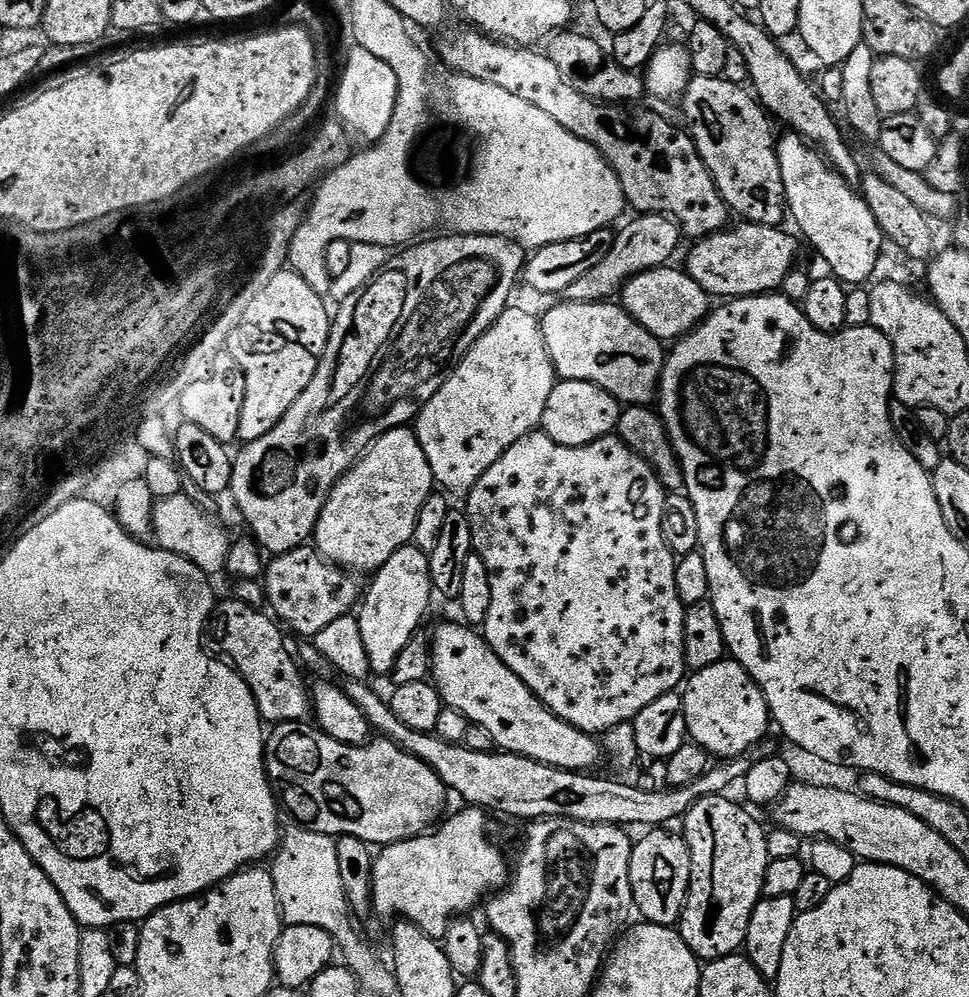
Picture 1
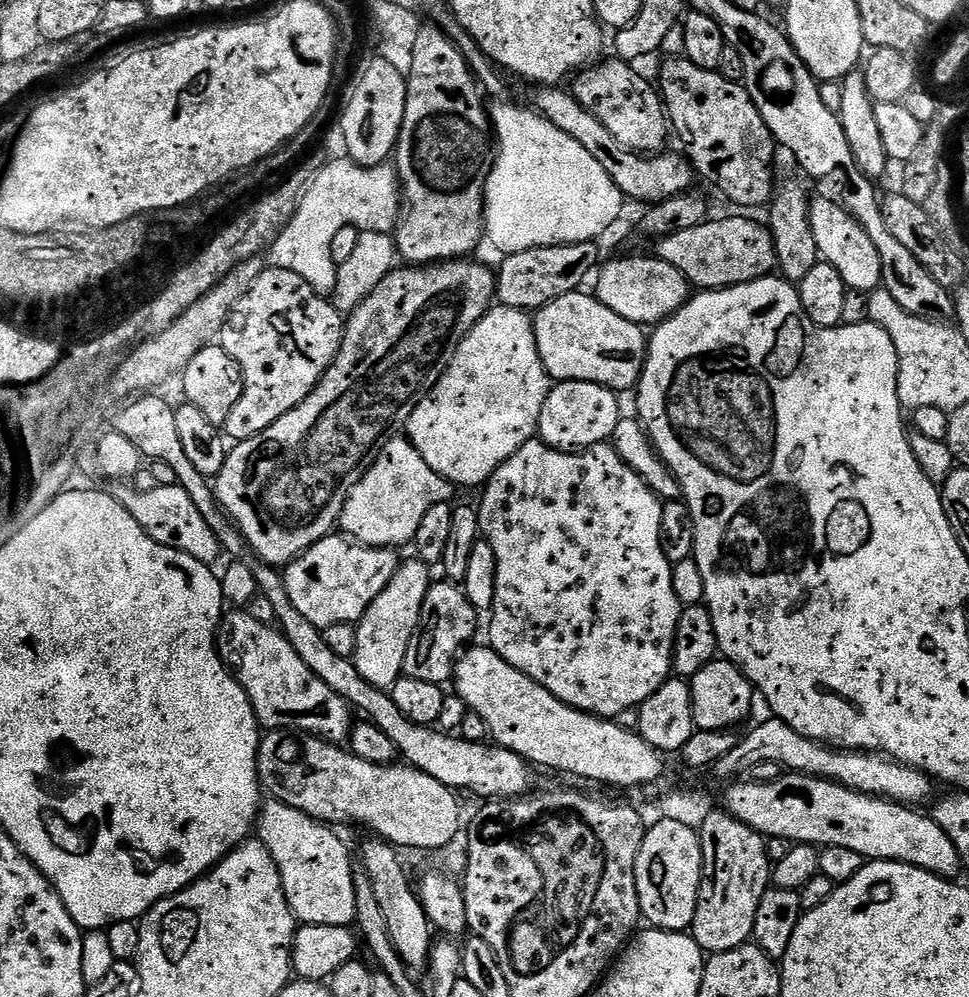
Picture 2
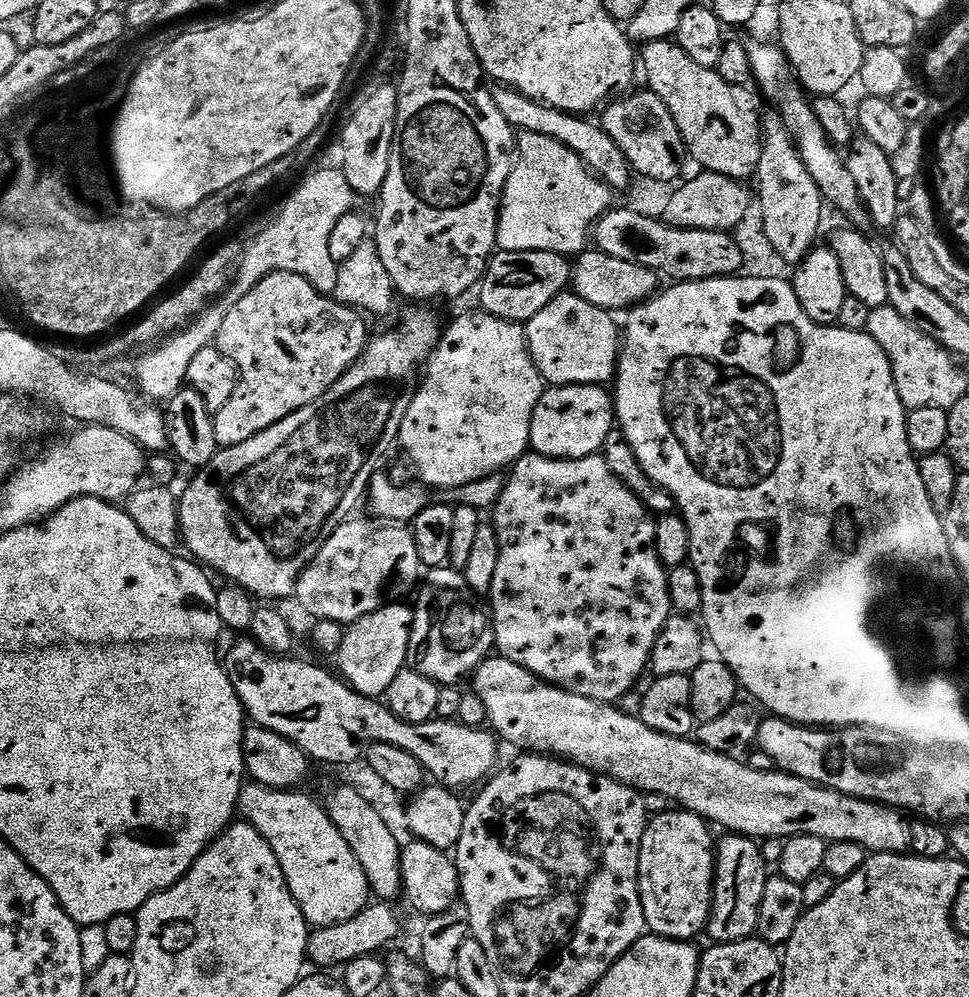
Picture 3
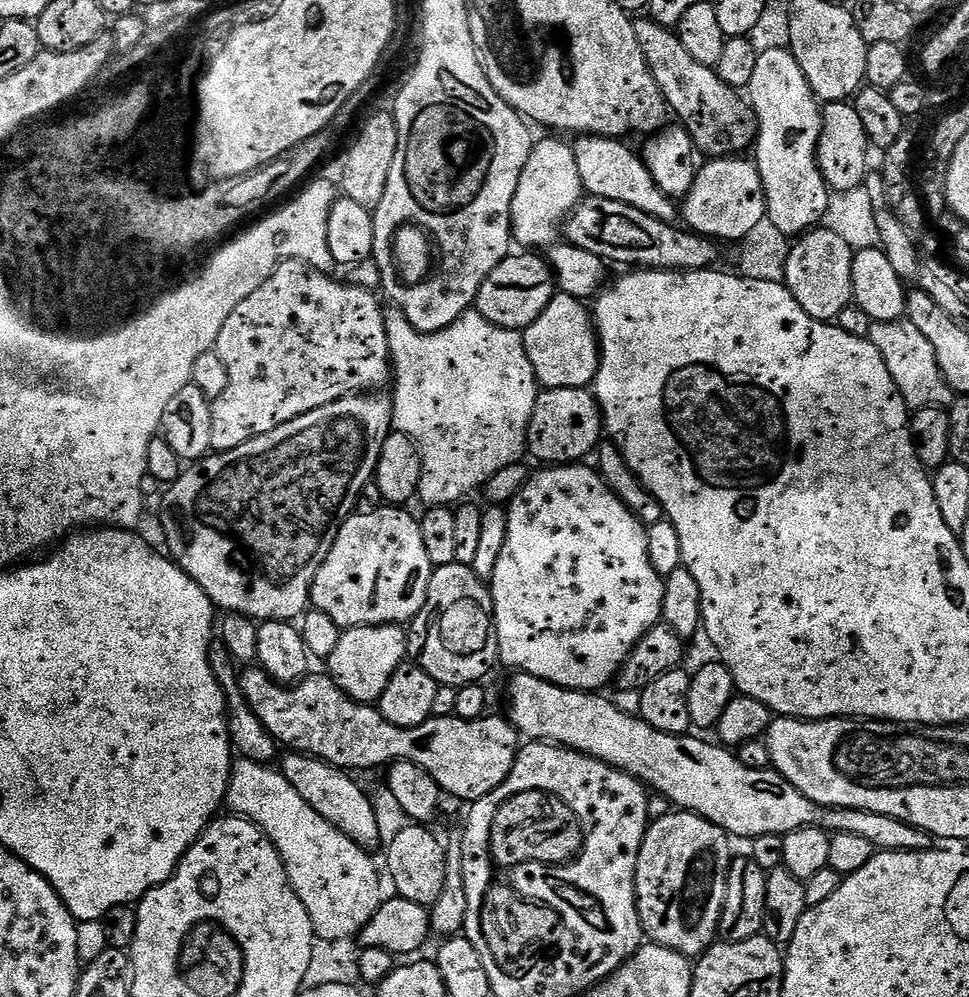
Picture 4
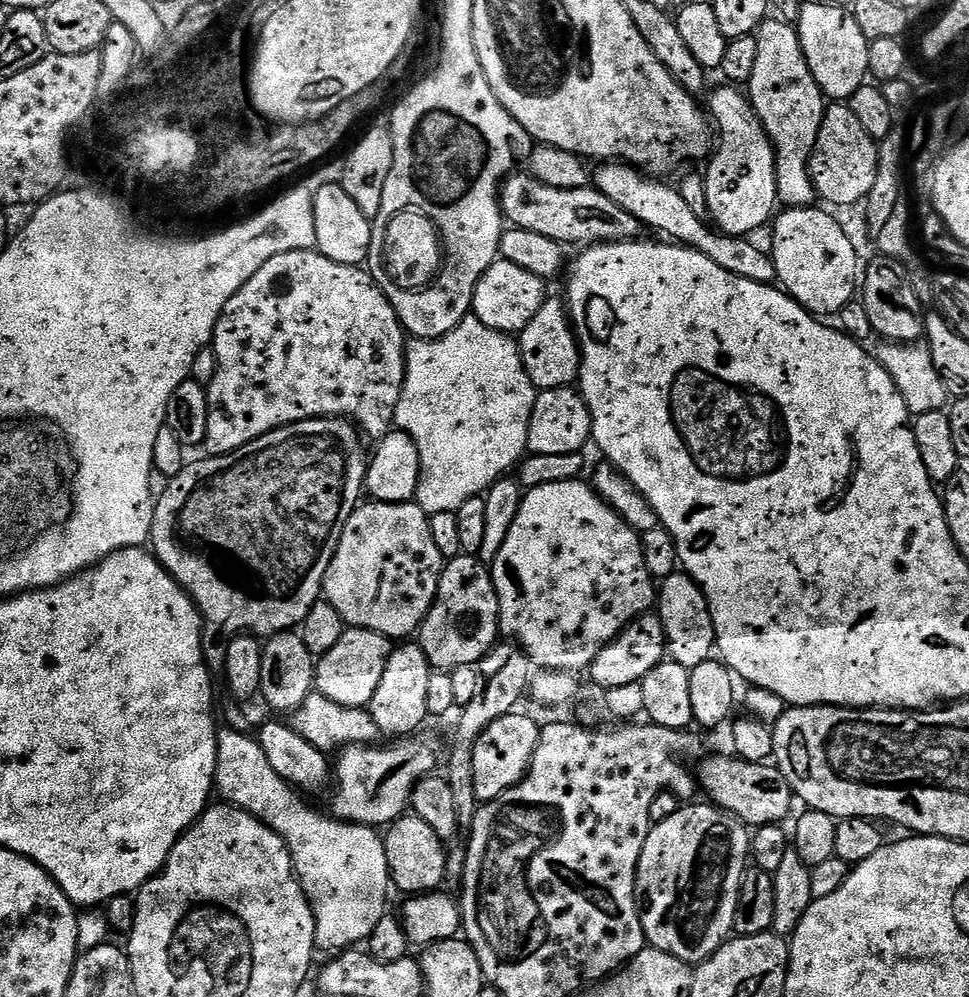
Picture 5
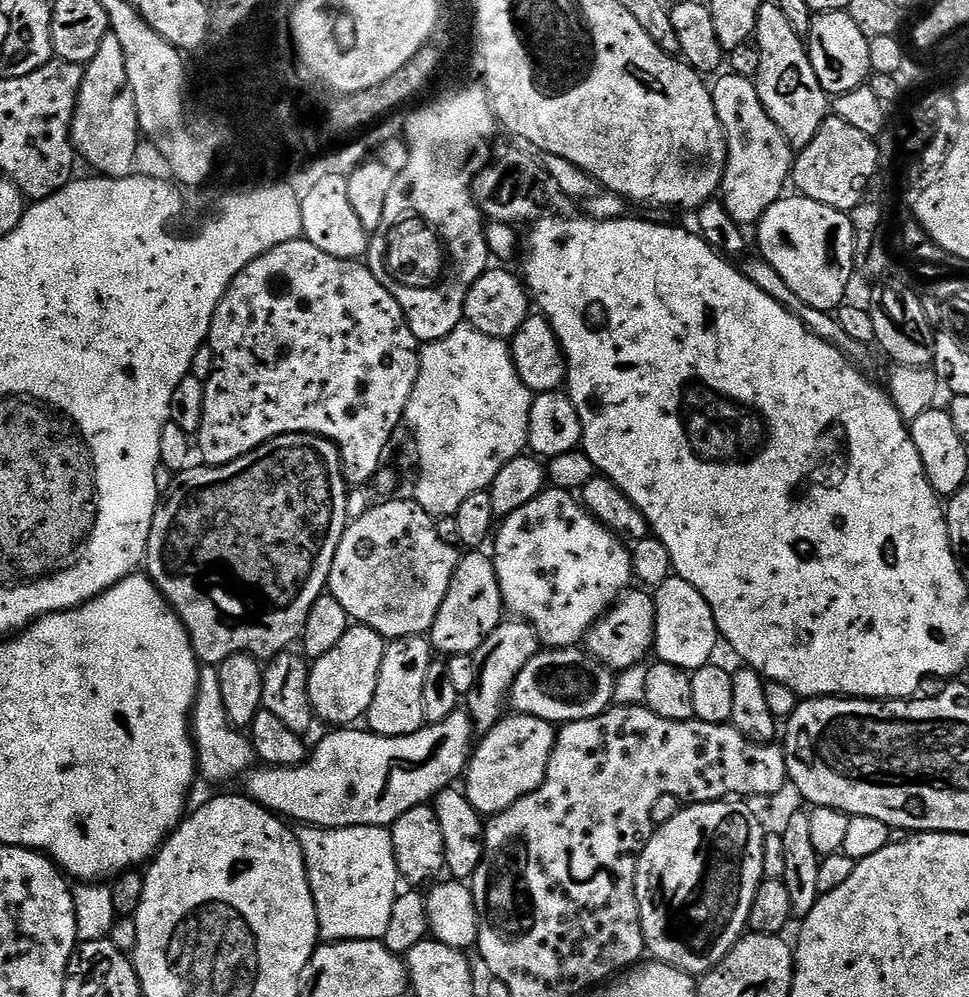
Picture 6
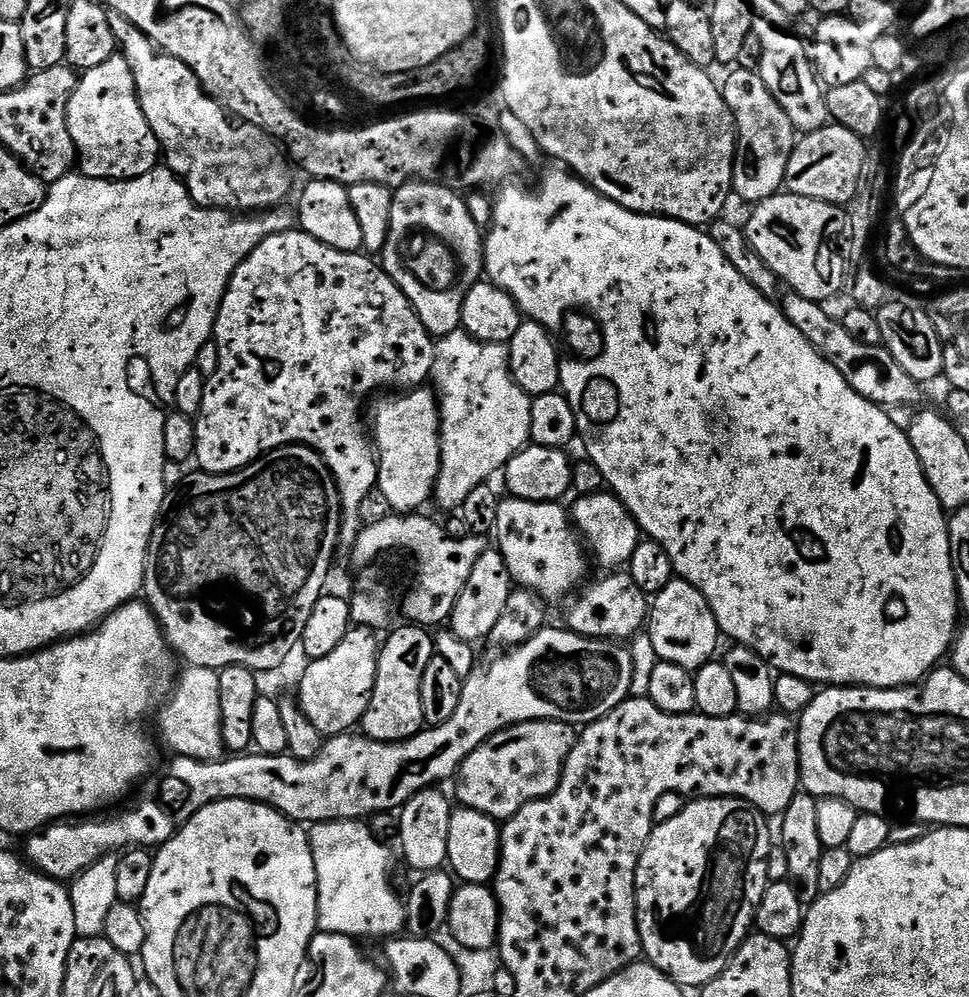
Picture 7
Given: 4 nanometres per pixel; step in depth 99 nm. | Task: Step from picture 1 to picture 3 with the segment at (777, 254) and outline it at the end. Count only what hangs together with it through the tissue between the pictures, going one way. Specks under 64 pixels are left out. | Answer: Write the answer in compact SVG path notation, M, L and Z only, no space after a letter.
M614 208L600 217L594 226L594 242L605 254L650 268L674 282L733 276L743 266L742 250L731 233L676 228L627 208Z

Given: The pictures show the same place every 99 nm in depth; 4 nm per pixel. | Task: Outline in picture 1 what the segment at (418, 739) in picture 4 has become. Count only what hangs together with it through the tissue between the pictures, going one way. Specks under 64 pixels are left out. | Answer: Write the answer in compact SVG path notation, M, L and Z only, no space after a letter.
M235 598L221 599L217 603L208 618L206 629L206 647L208 651L213 656L223 660L224 663L229 664L246 682L246 686L250 686L250 690L254 694L254 702L260 711L261 720L272 726L304 722L314 712L309 685L307 683L304 685L305 673L302 671L301 665L294 659L293 653L292 656L288 653L288 648L284 645L283 634L285 635L281 625L267 611L254 606L246 606L246 602Z

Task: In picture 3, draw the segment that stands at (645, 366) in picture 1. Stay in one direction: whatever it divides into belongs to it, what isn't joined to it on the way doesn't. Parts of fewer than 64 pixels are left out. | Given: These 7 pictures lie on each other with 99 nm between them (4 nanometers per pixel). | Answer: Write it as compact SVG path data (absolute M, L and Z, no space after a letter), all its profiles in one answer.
M566 290L550 306L538 310L532 320L527 321L528 348L532 352L532 360L536 363L536 369L540 371L540 377L549 385L558 384L599 384L607 385L616 375L622 353L622 332L616 329L617 318L611 311L599 309L584 301L572 290Z

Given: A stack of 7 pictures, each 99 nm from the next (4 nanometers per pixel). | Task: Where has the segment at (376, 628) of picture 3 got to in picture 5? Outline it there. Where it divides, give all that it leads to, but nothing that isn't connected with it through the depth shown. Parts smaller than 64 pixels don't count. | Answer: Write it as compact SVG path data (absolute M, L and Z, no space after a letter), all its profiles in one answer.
M349 627L342 638L338 638L334 650L316 660L315 691L330 698L330 702L338 702L338 706L367 708L374 698L374 690L378 690L378 682L382 682L382 670L386 670L393 647L393 641L387 636L365 628Z

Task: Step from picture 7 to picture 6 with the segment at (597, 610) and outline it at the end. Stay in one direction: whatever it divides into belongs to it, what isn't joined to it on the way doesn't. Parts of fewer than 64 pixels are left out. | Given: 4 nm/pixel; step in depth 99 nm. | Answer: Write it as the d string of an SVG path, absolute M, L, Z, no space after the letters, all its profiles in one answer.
M629 590L609 608L586 637L586 651L600 664L619 674L649 658L656 642L656 602L648 590Z

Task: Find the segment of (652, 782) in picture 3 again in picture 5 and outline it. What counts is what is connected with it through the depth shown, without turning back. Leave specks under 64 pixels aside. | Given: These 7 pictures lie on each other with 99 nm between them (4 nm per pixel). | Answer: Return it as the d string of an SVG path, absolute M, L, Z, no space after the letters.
M728 755L729 757L710 756L703 761L705 764L701 766L700 772L698 768L698 784L703 795L705 792L708 795L705 797L711 803L718 808L723 808L732 816L738 817L740 821L749 826L784 822L792 804L794 805L794 793L779 768L768 762L748 764L731 755Z

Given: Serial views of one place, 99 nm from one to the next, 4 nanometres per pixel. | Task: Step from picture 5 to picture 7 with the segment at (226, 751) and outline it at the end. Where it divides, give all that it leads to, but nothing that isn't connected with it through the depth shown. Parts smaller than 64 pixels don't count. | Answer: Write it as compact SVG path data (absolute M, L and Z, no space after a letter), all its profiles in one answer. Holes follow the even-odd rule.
M191 666L179 673L170 695L163 701L159 709L156 724L160 727L160 740L176 756L185 756L191 760L218 760L225 755L224 739L222 738L222 702L218 702L219 671L214 668L193 668ZM328 820L325 824L311 825L308 841L314 854L318 910L316 923L319 931L333 932L343 936L384 936L396 938L405 931L404 906L401 897L392 893L388 881L388 848L359 820Z

